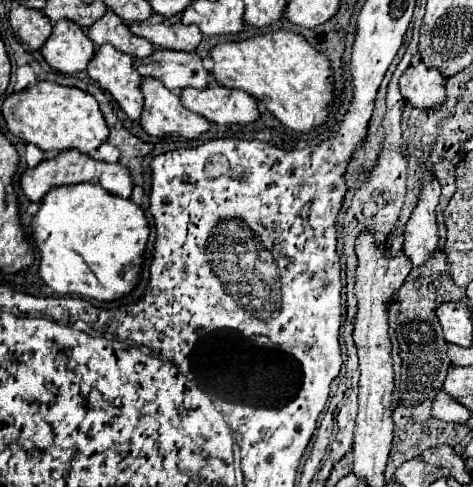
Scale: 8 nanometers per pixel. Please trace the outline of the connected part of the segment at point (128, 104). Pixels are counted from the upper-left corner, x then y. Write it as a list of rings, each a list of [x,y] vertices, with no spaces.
[[[104,43],[102,47],[98,47],[96,57],[90,61],[88,75],[116,99],[128,119],[138,121],[144,105],[144,97],[140,91],[142,77],[132,65],[132,55],[114,49],[110,43]]]

